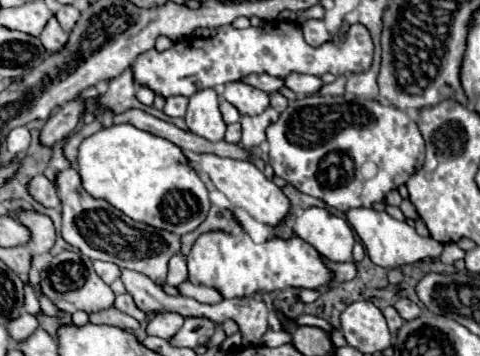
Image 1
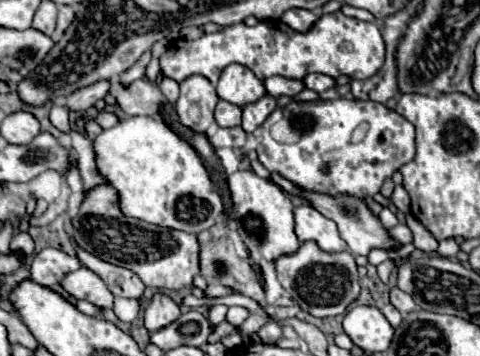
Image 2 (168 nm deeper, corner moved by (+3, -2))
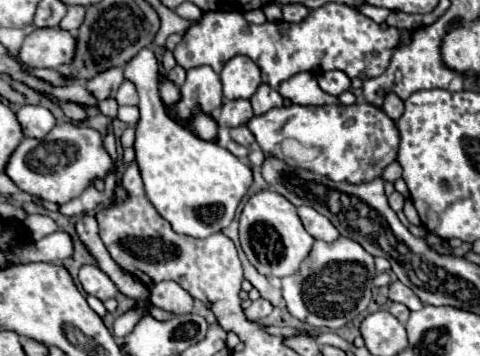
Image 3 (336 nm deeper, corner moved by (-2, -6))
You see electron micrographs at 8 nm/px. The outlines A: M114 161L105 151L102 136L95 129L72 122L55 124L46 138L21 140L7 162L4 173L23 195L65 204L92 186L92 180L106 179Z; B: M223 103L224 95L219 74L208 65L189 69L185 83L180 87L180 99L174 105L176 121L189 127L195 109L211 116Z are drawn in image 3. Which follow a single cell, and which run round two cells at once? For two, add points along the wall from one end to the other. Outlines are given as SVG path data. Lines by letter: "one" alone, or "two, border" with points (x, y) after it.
A: one
B: one

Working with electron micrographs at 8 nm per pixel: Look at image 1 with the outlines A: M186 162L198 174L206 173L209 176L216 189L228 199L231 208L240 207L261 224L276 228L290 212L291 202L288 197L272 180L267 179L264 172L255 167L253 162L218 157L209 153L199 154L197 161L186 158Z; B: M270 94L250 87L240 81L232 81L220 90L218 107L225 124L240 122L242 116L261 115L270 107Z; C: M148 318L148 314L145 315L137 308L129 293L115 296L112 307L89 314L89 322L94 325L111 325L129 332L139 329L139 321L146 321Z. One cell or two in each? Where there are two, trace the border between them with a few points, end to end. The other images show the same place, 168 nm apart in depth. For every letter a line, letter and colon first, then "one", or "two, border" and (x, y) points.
A: one
B: two, border (220, 95), (231, 105), (241, 116)
C: two, border (112, 306), (130, 314), (138, 321)

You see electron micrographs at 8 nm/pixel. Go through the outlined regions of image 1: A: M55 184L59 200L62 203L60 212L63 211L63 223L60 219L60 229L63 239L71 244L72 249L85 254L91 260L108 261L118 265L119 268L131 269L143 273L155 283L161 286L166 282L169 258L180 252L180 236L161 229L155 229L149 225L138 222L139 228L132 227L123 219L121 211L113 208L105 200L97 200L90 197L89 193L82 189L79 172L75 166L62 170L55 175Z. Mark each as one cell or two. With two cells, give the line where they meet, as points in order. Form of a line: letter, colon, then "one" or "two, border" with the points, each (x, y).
A: one

